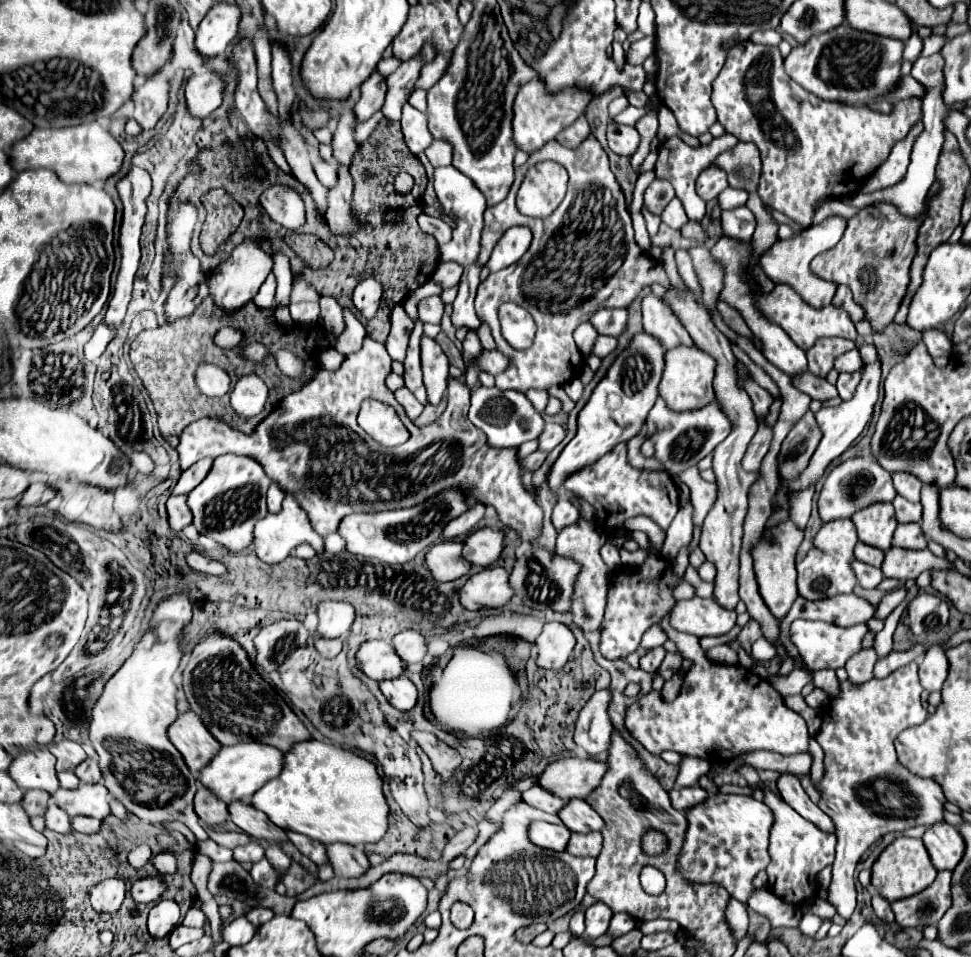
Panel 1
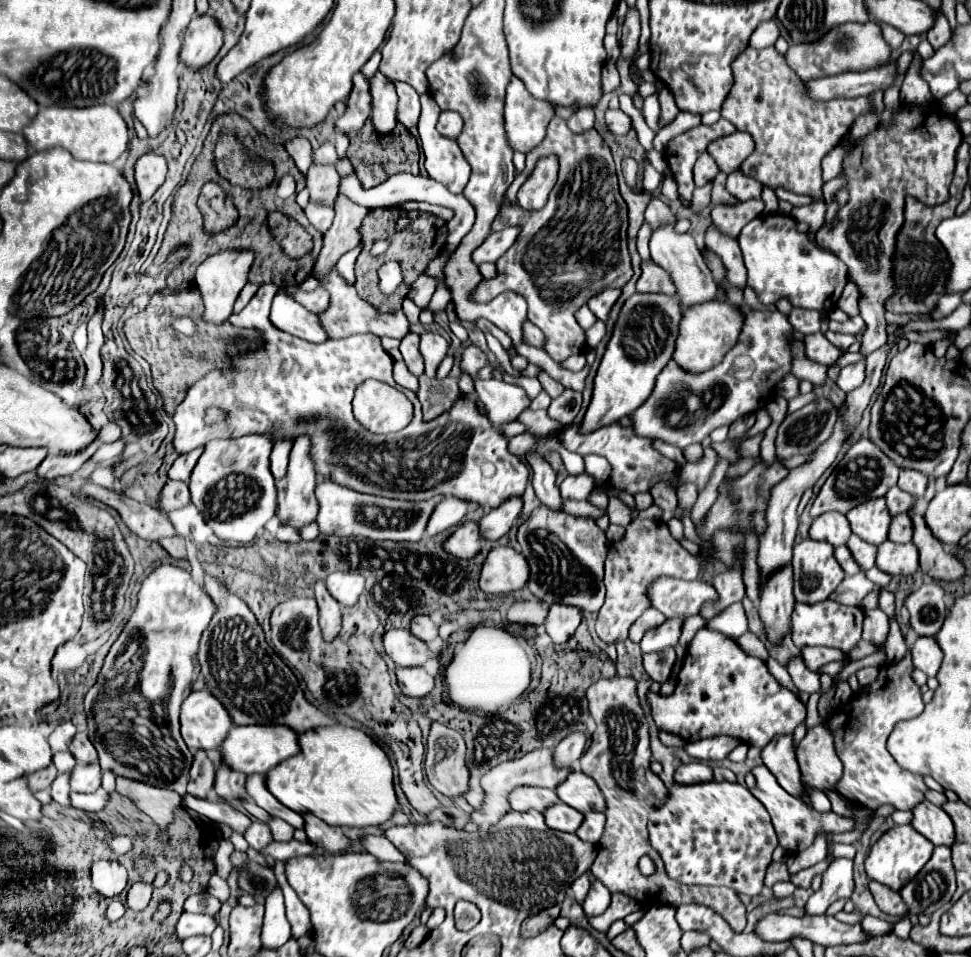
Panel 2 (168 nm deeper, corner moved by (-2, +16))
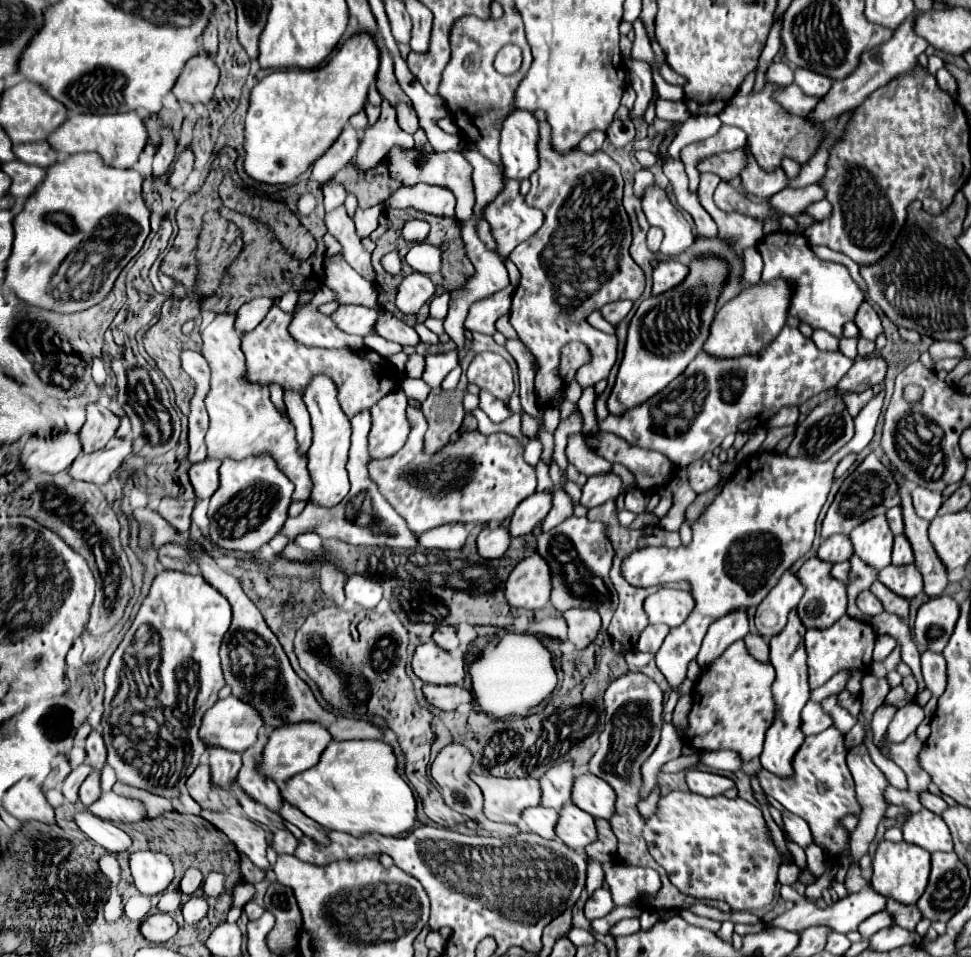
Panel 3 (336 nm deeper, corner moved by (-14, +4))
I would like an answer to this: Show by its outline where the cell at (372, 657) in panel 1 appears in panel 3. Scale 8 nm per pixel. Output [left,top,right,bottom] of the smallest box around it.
[412,642,466,684]

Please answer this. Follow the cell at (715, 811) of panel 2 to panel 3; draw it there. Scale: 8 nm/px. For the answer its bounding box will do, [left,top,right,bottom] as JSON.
[644,792,780,912]

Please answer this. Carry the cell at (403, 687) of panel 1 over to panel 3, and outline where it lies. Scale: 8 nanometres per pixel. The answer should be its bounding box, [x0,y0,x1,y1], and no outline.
[424,684,472,710]

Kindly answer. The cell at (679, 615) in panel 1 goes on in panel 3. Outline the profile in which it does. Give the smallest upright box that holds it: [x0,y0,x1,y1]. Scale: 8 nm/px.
[644,588,692,626]

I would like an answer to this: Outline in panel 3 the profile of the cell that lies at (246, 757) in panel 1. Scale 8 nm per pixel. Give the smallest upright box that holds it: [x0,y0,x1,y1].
[260,722,332,782]

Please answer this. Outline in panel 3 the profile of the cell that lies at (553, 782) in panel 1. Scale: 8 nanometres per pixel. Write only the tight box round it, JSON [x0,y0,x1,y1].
[470,774,540,824]

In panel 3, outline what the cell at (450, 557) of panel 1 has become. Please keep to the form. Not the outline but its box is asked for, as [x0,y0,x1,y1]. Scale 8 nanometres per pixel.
[478,526,510,560]

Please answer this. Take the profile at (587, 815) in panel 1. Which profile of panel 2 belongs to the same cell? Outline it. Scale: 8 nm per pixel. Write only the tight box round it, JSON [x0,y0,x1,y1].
[556,772,606,814]

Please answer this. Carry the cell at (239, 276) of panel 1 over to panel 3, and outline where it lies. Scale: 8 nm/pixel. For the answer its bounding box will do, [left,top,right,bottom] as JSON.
[202,314,312,500]

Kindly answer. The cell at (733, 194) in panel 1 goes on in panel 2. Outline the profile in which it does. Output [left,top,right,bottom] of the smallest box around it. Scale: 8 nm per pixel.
[722,46,872,196]

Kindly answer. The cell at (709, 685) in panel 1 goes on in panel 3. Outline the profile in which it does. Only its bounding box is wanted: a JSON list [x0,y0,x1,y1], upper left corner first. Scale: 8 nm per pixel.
[684,640,774,762]

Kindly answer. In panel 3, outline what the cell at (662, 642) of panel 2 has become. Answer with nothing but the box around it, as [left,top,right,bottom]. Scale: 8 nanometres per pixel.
[622,392,884,688]

